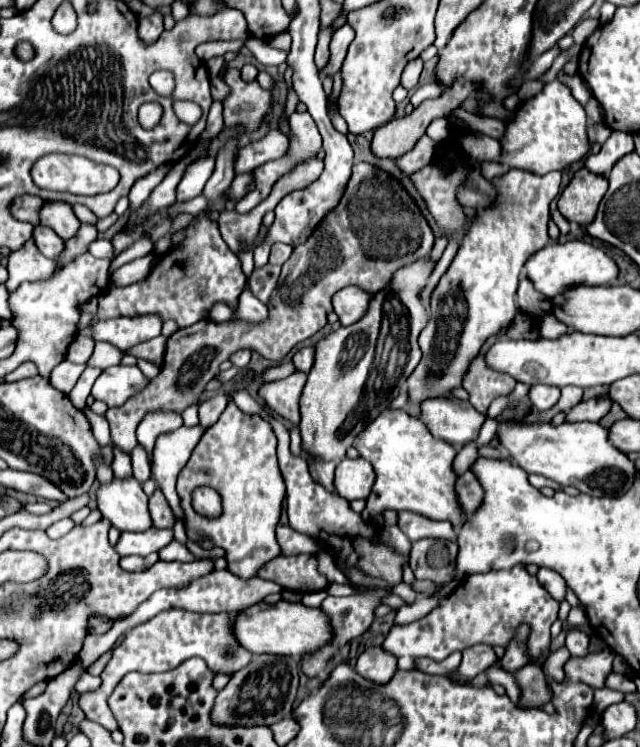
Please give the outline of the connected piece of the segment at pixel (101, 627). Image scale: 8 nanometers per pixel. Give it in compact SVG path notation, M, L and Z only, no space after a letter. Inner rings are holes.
M94 615L92 619L88 619L88 633L92 635L102 635L112 627L112 621L108 617L102 615Z

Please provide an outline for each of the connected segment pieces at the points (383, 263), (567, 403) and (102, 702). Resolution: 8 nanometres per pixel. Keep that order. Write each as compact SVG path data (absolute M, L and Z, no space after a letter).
M356 163L340 203L318 223L310 239L298 245L292 257L282 265L278 287L268 301L268 319L262 323L248 323L234 317L224 323L204 319L172 333L164 367L160 375L150 381L150 387L132 395L122 407L106 411L112 441L122 451L130 453L136 447L136 427L142 421L142 415L154 409L182 413L188 405L196 403L204 385L218 375L220 363L226 361L232 351L246 347L258 351L266 359L280 361L296 343L312 337L326 325L326 317L332 311L332 295L338 289L358 285L368 293L380 291L398 267L428 255L432 245L432 227L422 217L404 185L370 163Z
M568 385L561 388L560 400L552 409L544 411L544 413L530 413L526 415L526 419L552 419L559 412L567 413L573 406L577 405L583 396L583 389L580 387Z
M170 609L162 611L156 617L148 619L146 623L140 623L134 627L122 643L118 643L112 649L112 657L104 671L100 673L102 685L96 691L82 693L78 697L78 707L84 711L86 719L100 723L108 731L116 731L118 723L114 723L114 715L110 715L110 709L106 707L106 699L114 691L114 687L120 683L120 679L130 671L140 673L162 673L178 667L190 657L202 657L206 665L214 673L236 673L238 669L246 667L246 663L252 659L250 651L242 649L238 641L232 635L232 617L230 613L218 613L218 615L200 615L200 613L188 613L182 609Z

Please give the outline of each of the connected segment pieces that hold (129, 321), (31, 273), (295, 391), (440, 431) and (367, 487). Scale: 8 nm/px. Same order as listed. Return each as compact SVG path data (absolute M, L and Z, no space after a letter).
M82 315L78 329L84 329L88 323L92 323L94 327L96 341L112 343L120 351L126 351L146 339L158 337L162 329L160 319L154 319L152 315L118 317L118 319L106 319L106 321L96 321L96 315Z
M28 239L18 251L14 251L8 257L10 277L6 281L6 287L8 287L8 291L12 291L14 287L18 287L24 281L48 279L52 275L54 267L58 267L58 263L42 257L38 247L34 245L34 239Z
M292 373L290 377L286 379L280 379L280 381L270 381L266 383L258 395L266 401L266 405L286 417L288 421L292 421L292 425L298 425L300 421L300 411L298 411L298 401L300 401L300 395L302 395L302 389L304 389L304 383L306 383L306 373Z
M432 397L420 403L420 419L434 437L462 447L478 437L486 417L474 411L468 401L456 397Z
M344 459L336 467L334 489L346 501L366 499L372 491L374 469L364 459Z

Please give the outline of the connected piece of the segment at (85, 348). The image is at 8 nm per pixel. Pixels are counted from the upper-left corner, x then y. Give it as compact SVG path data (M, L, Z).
M76 337L74 343L70 343L70 347L68 347L66 359L72 361L72 363L86 363L88 357L92 355L92 349L94 349L94 341L92 339Z

